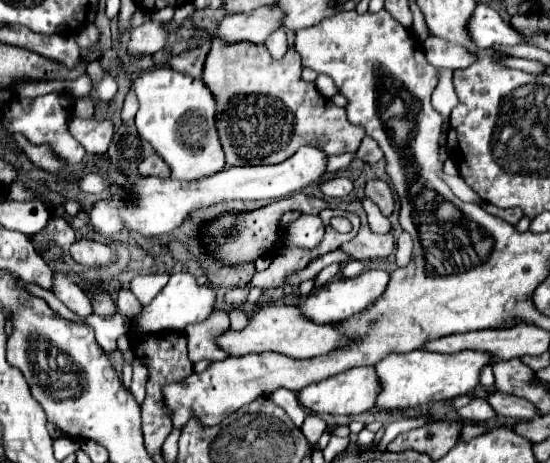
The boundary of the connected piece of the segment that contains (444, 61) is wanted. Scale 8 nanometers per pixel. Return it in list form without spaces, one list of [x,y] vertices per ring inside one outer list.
[[[435,35],[423,43],[423,49],[427,53],[427,61],[437,69],[457,71],[469,67],[477,59],[475,53],[465,53],[463,45],[455,45],[455,43],[449,45],[445,39]]]

